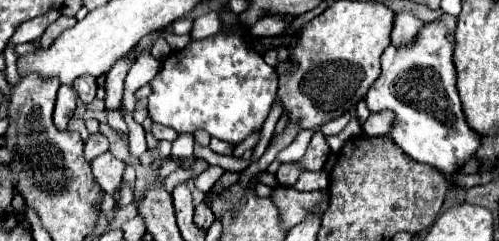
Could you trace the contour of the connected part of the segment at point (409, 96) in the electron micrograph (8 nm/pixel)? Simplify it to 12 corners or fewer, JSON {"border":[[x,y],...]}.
{"border":[[443,22],[391,44],[365,96],[447,180],[479,150]]}

